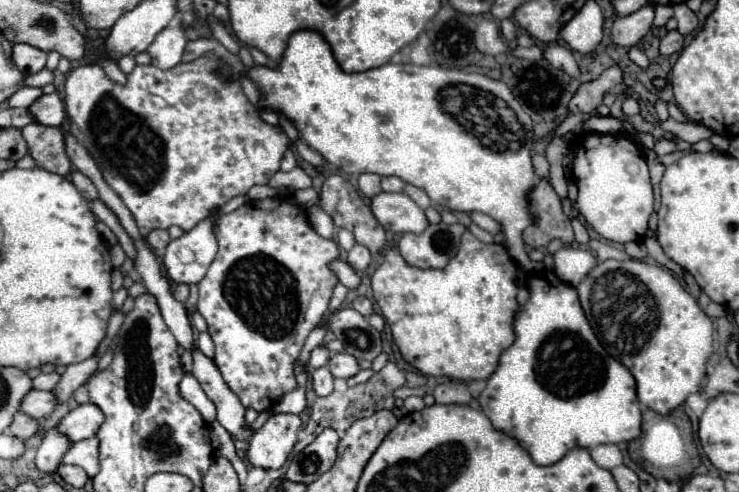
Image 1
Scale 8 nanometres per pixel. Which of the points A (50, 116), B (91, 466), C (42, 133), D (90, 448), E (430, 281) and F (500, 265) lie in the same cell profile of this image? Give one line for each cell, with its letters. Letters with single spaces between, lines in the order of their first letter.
A
B D
C
E F

